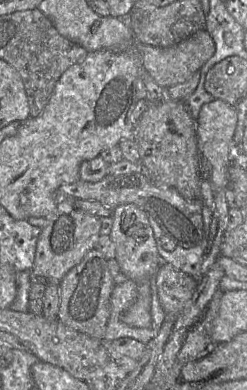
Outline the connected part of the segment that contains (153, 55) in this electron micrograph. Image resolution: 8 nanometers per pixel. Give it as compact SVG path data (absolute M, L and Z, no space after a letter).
M206 29L199 30L180 43L170 47L139 44L143 68L164 89L189 80L214 55L215 50L214 40Z

